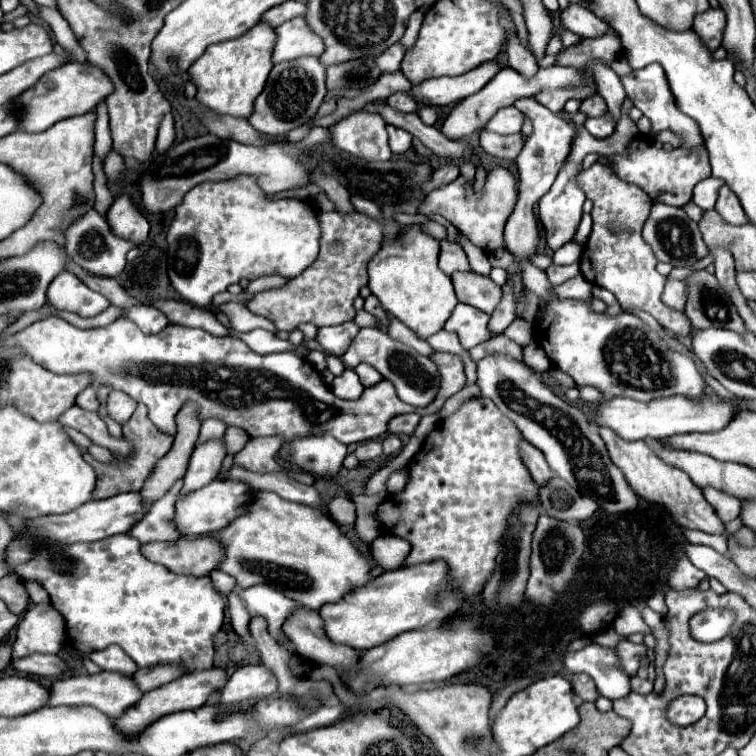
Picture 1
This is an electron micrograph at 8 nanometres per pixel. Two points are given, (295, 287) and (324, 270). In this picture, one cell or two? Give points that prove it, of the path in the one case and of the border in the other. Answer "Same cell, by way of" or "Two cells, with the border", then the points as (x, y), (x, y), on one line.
Same cell, by way of (308, 277)

